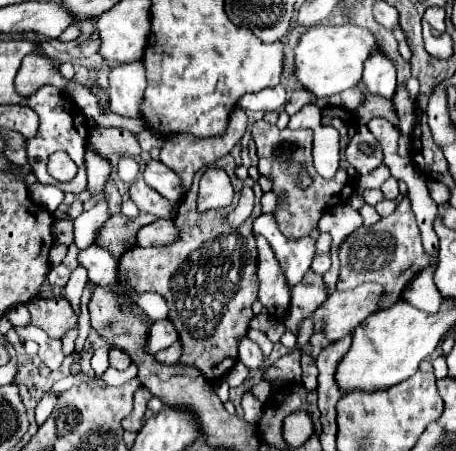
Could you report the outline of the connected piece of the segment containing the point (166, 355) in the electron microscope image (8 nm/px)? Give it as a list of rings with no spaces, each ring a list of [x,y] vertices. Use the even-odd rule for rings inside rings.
[[[176,341],[174,345],[170,345],[168,349],[162,349],[162,351],[158,351],[156,353],[156,359],[158,361],[168,361],[168,363],[174,363],[174,361],[178,361],[180,359],[180,355],[182,355],[182,343],[180,341]]]

